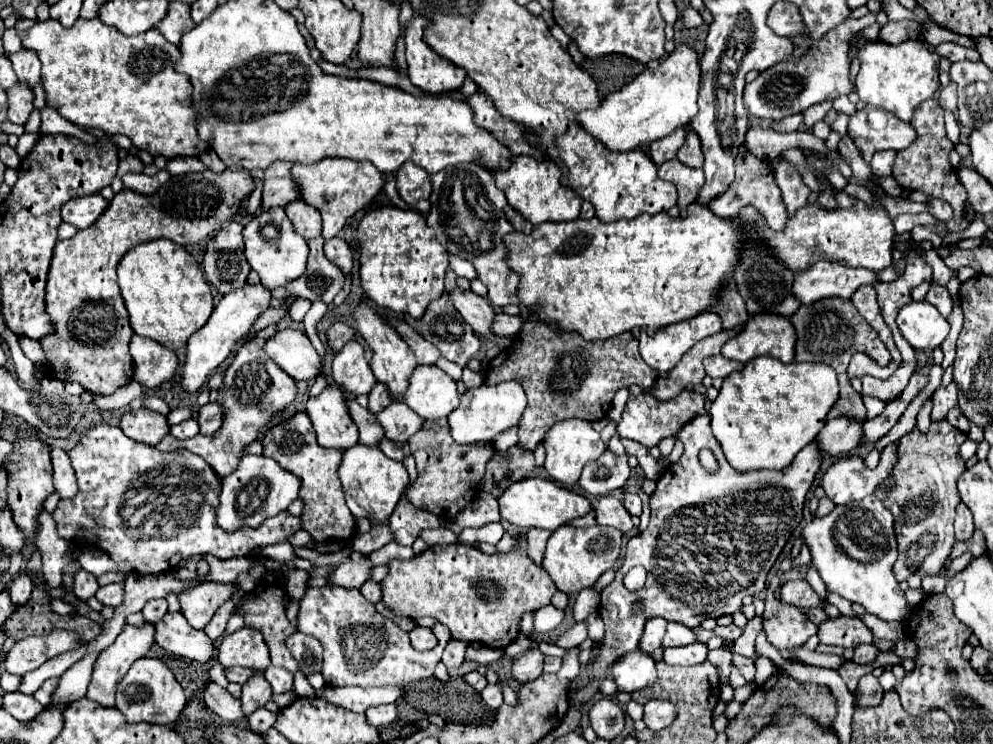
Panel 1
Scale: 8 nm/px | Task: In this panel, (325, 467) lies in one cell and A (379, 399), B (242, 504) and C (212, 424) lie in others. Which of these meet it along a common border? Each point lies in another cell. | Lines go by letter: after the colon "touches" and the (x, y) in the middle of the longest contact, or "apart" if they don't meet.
A: apart
B: touches (286, 470)
C: apart

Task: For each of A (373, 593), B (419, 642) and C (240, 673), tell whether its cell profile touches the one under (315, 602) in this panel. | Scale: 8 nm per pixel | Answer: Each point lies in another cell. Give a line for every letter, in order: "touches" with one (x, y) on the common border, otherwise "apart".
A: touches (364, 596)
B: touches (425, 650)
C: apart

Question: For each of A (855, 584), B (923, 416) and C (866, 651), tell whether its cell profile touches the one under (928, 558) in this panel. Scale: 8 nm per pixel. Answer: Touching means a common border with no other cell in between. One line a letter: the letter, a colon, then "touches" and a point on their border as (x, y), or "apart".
A: touches (895, 533)
B: touches (922, 430)
C: apart

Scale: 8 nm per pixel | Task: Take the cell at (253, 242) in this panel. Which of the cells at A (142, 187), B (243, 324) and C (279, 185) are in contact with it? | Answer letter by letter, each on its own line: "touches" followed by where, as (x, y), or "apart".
A: apart
B: touches (265, 286)
C: touches (272, 206)

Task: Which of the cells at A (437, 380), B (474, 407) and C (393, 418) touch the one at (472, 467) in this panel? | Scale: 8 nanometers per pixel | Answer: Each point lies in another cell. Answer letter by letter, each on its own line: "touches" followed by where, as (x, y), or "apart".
A: touches (435, 419)
B: touches (459, 442)
C: touches (415, 432)

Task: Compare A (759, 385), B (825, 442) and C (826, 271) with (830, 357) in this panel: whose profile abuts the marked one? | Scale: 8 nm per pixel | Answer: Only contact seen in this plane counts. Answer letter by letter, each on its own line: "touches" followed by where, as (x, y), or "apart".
A: touches (835, 373)
B: touches (845, 417)
C: touches (825, 298)

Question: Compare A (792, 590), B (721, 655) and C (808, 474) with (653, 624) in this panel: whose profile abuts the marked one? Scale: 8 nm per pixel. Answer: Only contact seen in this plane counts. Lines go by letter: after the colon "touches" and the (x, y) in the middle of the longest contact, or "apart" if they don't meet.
A: apart
B: apart
C: touches (646, 623)

